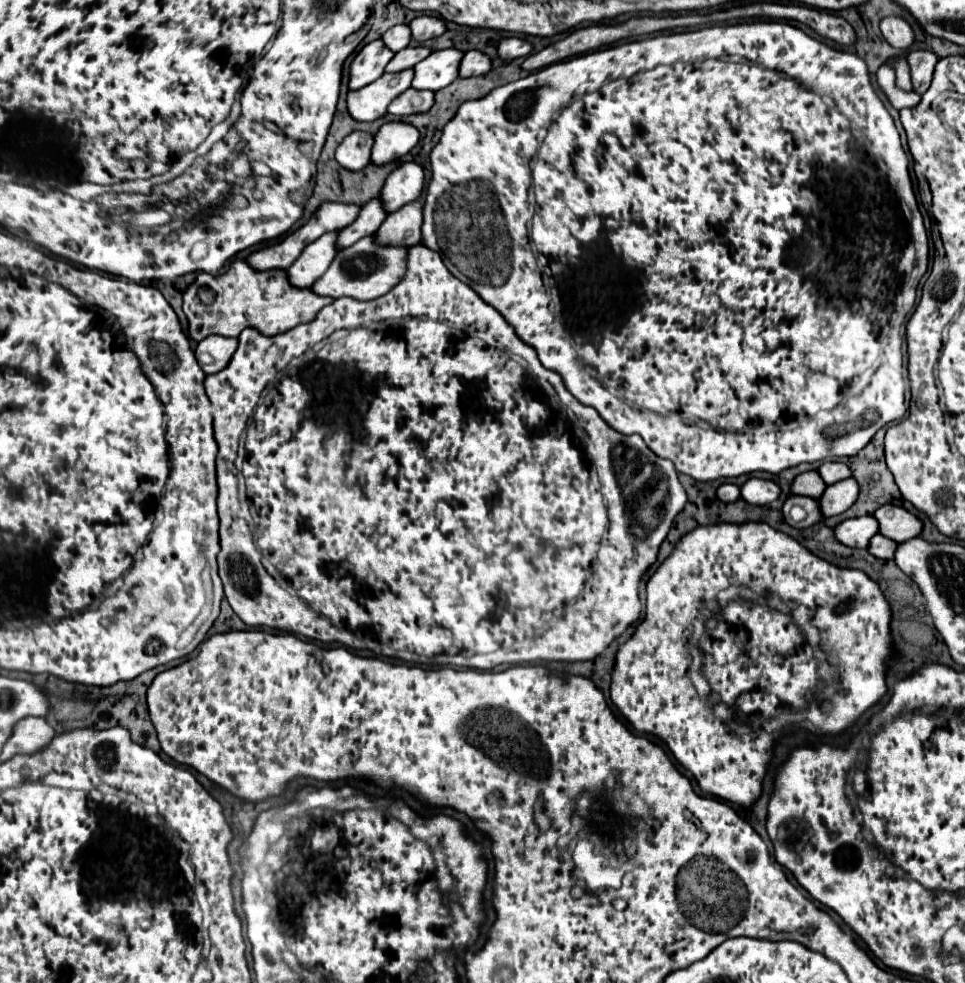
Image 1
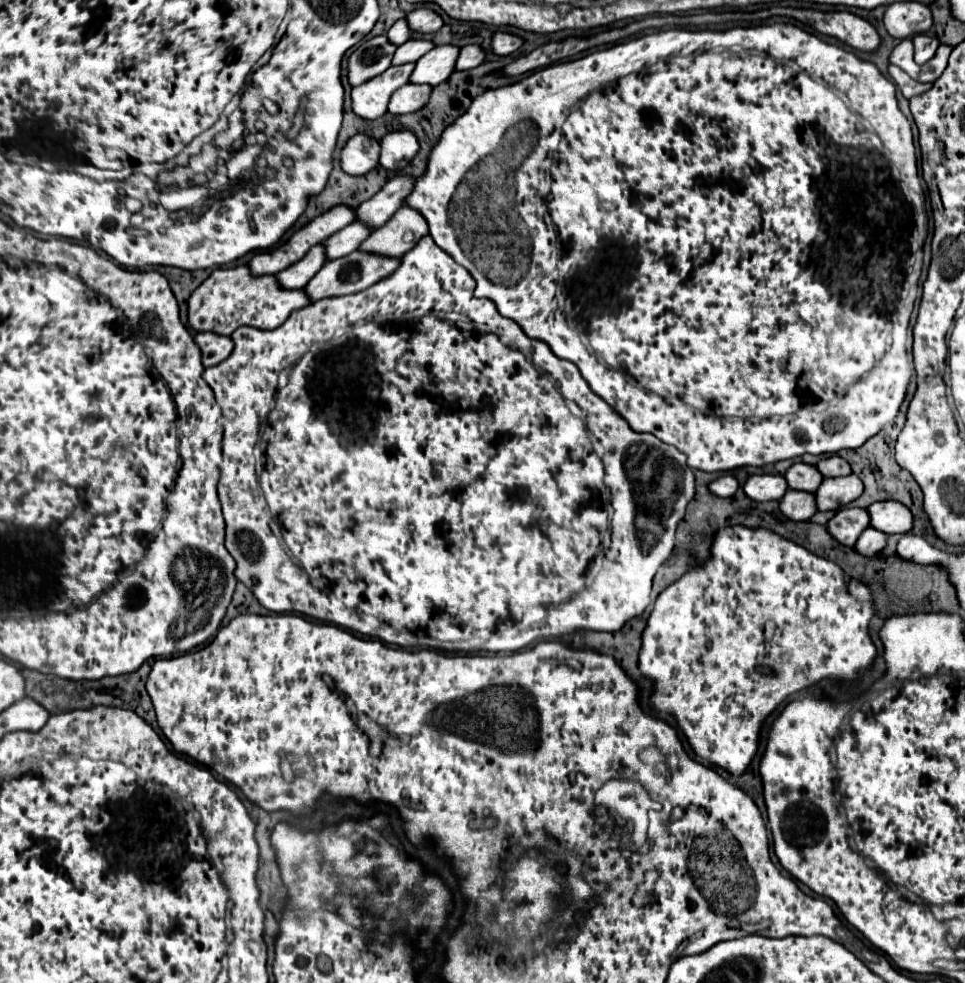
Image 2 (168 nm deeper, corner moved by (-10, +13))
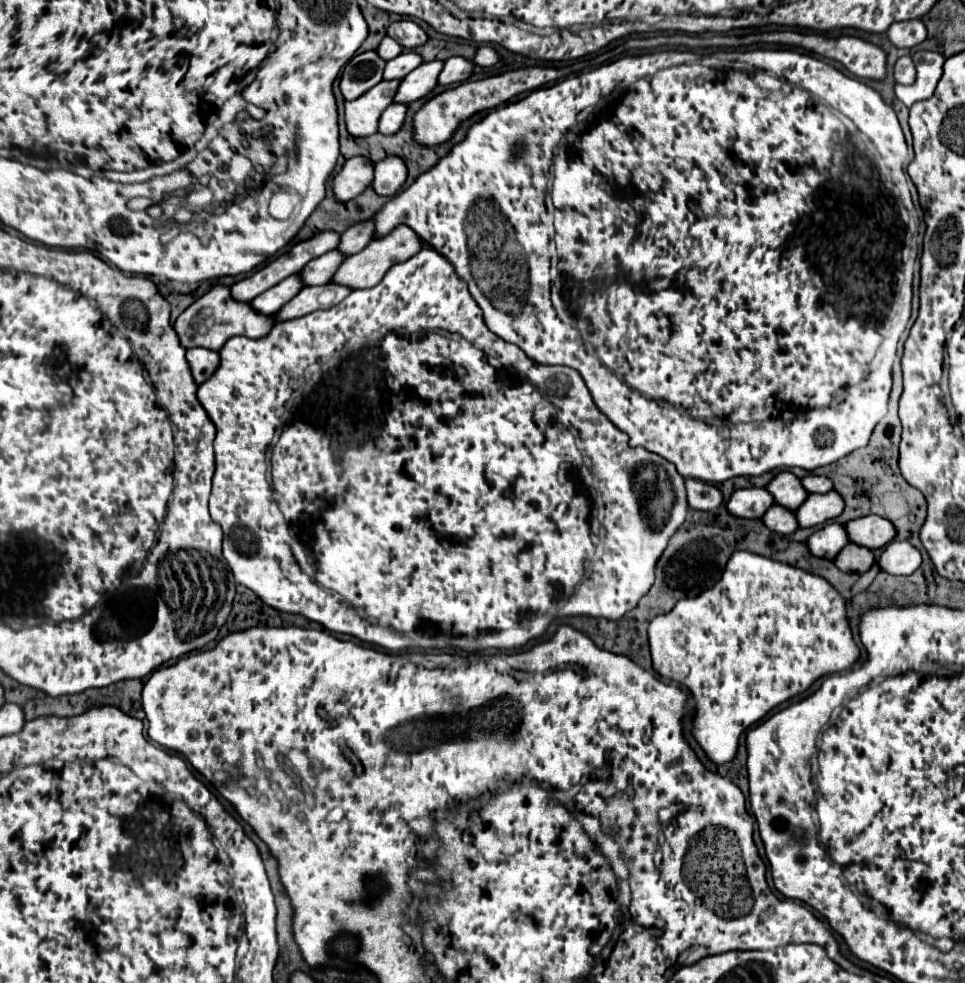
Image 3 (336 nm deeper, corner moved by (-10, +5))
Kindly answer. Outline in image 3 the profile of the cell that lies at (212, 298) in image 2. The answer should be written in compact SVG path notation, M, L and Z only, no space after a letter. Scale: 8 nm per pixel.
M216 285L210 289L204 297L194 301L174 323L174 329L178 333L180 345L190 349L190 347L206 347L220 351L222 345L236 335L244 335L250 339L260 339L270 333L270 329L276 323L276 315L262 315L258 313L250 303L244 301L234 301L230 297L230 287L226 285Z

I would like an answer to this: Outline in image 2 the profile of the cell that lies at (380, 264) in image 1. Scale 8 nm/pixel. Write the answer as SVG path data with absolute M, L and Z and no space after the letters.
M354 251L350 253L350 257L342 257L338 261L328 261L324 263L324 267L310 279L310 283L304 287L308 299L312 303L324 299L324 297L338 297L338 295L350 295L350 293L358 293L362 289L368 289L370 285L374 285L378 279L386 277L392 273L392 269L396 269L400 265L400 259L386 259L386 257L374 257L370 253L362 253L362 251Z

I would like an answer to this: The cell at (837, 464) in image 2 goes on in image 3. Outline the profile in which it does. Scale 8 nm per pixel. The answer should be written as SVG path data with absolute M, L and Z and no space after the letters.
M808 475L802 479L802 485L808 493L828 493L834 483L822 475Z

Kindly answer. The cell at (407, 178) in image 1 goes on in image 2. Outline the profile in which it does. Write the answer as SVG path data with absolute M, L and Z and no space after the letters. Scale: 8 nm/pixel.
M396 175L370 201L364 201L362 205L358 205L356 221L362 221L372 231L380 229L392 217L392 213L398 207L402 207L402 197L406 197L406 193L410 193L412 187L414 187L412 177Z

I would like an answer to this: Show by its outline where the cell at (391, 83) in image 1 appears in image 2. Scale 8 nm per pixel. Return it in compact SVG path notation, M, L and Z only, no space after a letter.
M414 65L390 67L374 79L352 89L352 111L362 119L378 119L386 113L388 101L396 89L408 83Z

